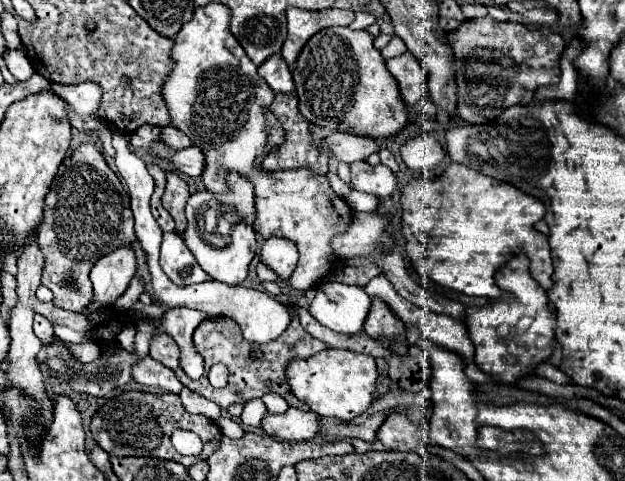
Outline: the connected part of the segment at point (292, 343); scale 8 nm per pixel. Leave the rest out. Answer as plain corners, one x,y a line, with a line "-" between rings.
291,313
291,317
293,317
293,321
291,321
289,329
287,329
281,337
277,337
275,341
265,343
265,345
247,343
247,341
243,339
243,335
241,335
239,325
237,325
233,319
229,319
229,317
205,319
205,321
199,323
199,327
197,327
197,331
195,331
195,349
197,349
197,353
201,353
203,359
205,359
205,371
209,371
211,365
215,365
215,363
223,363
223,365
229,369
229,383
227,383
225,389
213,389
211,383
207,381
207,373
205,373
201,379
197,379
197,381
189,379
189,377
185,375
185,371
179,367
179,351
177,351
175,341
173,341
169,335
161,333
161,331
157,331
155,339
151,339
149,355
151,355
155,361
163,363
165,367
173,369
175,375
179,377
179,381
181,381
187,389
191,389
193,393
199,393
199,395
207,397
209,401
217,403
221,409
227,409
227,407
233,405
233,403
241,403
241,405
243,405
243,403
247,403
247,401
251,401
251,399
261,399
265,393
277,393
277,395
281,395
281,397
289,403
289,407
297,407
297,409
301,409
301,411
307,411
309,407
307,407
305,403
301,403
301,401
289,391
289,385
285,385
285,383
287,383
287,381
285,381
285,367
287,367
287,361
289,361
289,359
315,355
315,353
323,351
327,345
325,345
323,341
311,337
311,335
301,327
301,323
299,323
299,319
297,319
295,313

